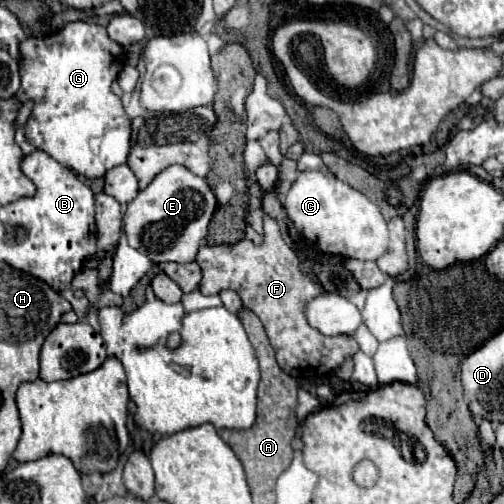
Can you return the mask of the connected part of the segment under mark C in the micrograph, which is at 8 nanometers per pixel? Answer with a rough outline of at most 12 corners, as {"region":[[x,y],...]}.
{"region":[[318,170],[298,174],[286,214],[324,254],[376,260],[380,208]]}

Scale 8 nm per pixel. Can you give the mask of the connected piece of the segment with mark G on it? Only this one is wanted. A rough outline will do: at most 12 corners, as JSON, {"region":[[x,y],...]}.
{"region":[[98,24],[20,44],[26,138],[102,178],[130,152]]}

